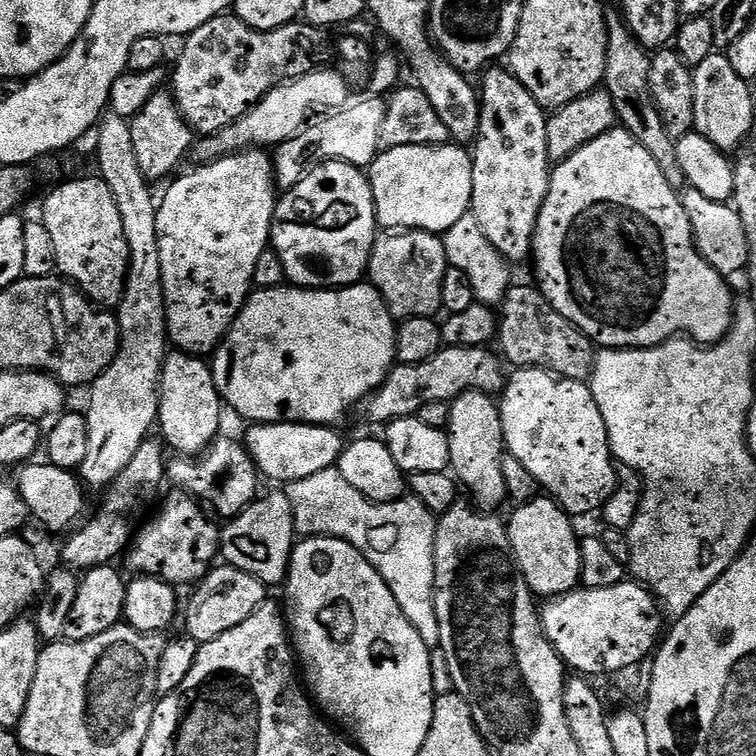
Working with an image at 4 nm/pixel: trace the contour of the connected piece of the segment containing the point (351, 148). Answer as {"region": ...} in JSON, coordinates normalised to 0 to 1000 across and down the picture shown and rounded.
{"region":[[[503,130],[492,131],[497,132],[481,132],[478,138],[462,136],[430,152],[434,155],[425,164],[409,163],[388,185],[364,192],[360,225],[366,250],[380,251],[389,247],[414,214],[451,212],[459,217],[468,217],[478,225],[485,224],[504,200],[505,156],[511,156],[509,134]]]}

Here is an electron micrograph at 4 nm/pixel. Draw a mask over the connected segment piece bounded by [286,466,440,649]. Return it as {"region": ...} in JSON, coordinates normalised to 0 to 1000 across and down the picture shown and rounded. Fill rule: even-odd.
{"region":[[[440,616],[410,632],[380,642],[393,705],[398,710],[440,709],[463,717],[500,754],[516,775],[516,786],[532,802],[532,812],[553,833],[566,858],[582,856],[582,824],[571,795],[574,786],[574,712],[578,684],[549,659],[493,667]]]}

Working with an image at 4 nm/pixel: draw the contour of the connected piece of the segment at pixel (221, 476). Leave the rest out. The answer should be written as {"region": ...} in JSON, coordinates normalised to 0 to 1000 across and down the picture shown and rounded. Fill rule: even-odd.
{"region":[[[286,581],[263,606],[233,606],[229,614],[226,610],[221,615],[220,630],[233,639],[234,647],[259,657],[266,668],[274,669],[292,689],[300,690],[320,680],[341,660],[347,651],[347,631],[321,586],[296,581]]]}

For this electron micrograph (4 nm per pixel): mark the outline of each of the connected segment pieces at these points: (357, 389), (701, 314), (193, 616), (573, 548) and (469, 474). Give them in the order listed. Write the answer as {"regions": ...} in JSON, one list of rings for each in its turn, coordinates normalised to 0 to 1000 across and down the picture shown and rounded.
{"regions":[[[[478,373],[463,381],[447,381],[443,384],[414,384],[411,381],[393,381],[377,378],[374,381],[352,381],[339,384],[329,390],[328,401],[323,403],[316,418],[302,435],[302,443],[291,451],[279,472],[280,493],[286,515],[292,530],[302,534],[327,558],[340,561],[369,561],[372,557],[378,561],[427,561],[430,563],[448,562],[448,556],[475,536],[478,530],[492,522],[513,497],[516,483],[524,476],[524,435],[521,419],[508,403],[508,396],[501,392],[491,374]]],[[[819,167],[811,169],[808,175],[786,183],[786,188],[770,193],[770,198],[765,198],[754,209],[739,213],[729,224],[722,267],[717,267],[709,307],[704,311],[702,343],[709,344],[708,374],[714,388],[728,399],[728,405],[733,405],[733,410],[743,415],[743,421],[749,421],[759,433],[778,443],[784,456],[795,462],[869,460],[873,455],[881,455],[901,442],[909,442],[927,458],[940,458],[952,454],[963,443],[971,427],[971,396],[968,397],[968,386],[963,382],[964,372],[946,360],[926,339],[926,332],[915,316],[913,288],[905,276],[901,255],[889,249],[886,241],[881,241],[870,214],[865,214],[862,201],[854,198],[849,188],[844,188],[827,169]]],[[[306,749],[282,750],[280,755],[258,774],[254,790],[249,794],[249,811],[243,815],[242,835],[255,841],[263,852],[283,849],[294,839],[320,828],[331,812],[336,812],[352,796],[352,775],[341,765]]],[[[729,659],[702,661],[700,667],[687,668],[681,676],[677,684],[671,684],[669,697],[677,735],[698,779],[718,791],[749,787],[767,772],[769,710],[762,709],[758,684]]],[[[612,519],[604,529],[597,530],[595,534],[595,558],[593,560],[593,565],[590,567],[593,573],[593,583],[595,585],[595,619],[601,626],[604,636],[611,642],[612,649],[614,646],[616,649],[624,655],[623,665],[628,668],[628,671],[636,675],[656,675],[656,671],[660,669],[661,665],[668,665],[672,661],[672,649],[669,648],[669,632],[664,632],[664,606],[669,601],[669,589],[667,585],[667,570],[664,569],[664,553],[661,552],[661,537],[660,533],[647,520],[643,519]]]]}

